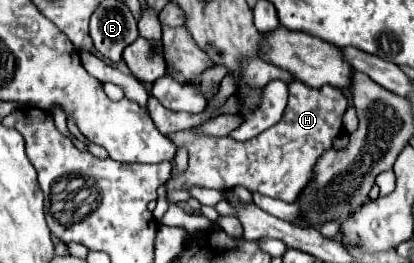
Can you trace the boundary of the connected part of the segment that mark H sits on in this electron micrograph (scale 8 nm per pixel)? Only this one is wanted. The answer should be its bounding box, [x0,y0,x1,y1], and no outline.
[166,81,348,203]

